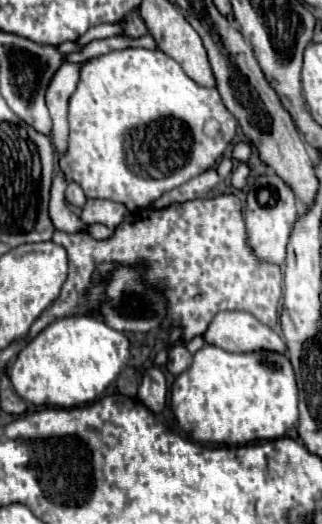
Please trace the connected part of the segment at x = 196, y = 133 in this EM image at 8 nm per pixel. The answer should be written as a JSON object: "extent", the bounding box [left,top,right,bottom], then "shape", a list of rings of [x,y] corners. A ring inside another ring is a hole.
{"extent":[60,48,236,210],"shape":[[[126,48],[126,50],[114,50],[110,54],[104,54],[104,56],[98,56],[98,58],[92,58],[84,64],[82,72],[80,72],[80,82],[78,82],[78,88],[76,92],[72,94],[70,98],[70,110],[68,110],[68,120],[70,120],[70,148],[64,156],[60,156],[60,170],[64,170],[68,182],[78,182],[86,194],[86,198],[106,198],[106,200],[112,200],[112,202],[120,202],[124,204],[128,210],[138,210],[138,208],[146,208],[150,206],[154,200],[158,200],[164,192],[168,190],[174,190],[176,186],[182,186],[186,184],[190,178],[206,172],[208,168],[212,168],[222,152],[228,148],[228,144],[232,142],[234,134],[236,134],[236,118],[228,112],[228,108],[224,106],[218,90],[214,88],[204,88],[204,86],[198,86],[194,80],[190,80],[186,76],[186,72],[182,70],[182,66],[172,60],[170,56],[166,56],[164,52],[160,50],[144,50],[144,48]],[[210,120],[216,120],[216,132],[210,134],[206,130],[206,124]]]}

